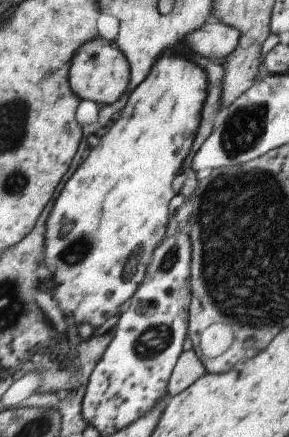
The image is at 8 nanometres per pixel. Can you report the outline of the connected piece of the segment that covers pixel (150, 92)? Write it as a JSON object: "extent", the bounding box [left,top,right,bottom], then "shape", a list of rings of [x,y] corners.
{"extent":[44,50,207,330],"shape":[[[169,50],[153,62],[147,78],[131,92],[121,118],[101,137],[91,154],[73,172],[47,218],[44,264],[48,266],[49,281],[65,318],[73,318],[75,326],[89,324],[99,330],[109,318],[120,314],[123,302],[131,298],[145,278],[153,251],[165,238],[169,224],[169,200],[173,198],[171,182],[177,176],[183,160],[199,128],[199,112],[207,98],[207,72],[187,54]]]}

